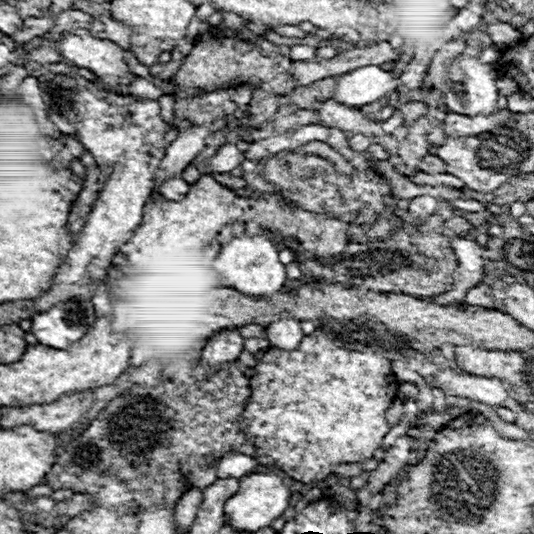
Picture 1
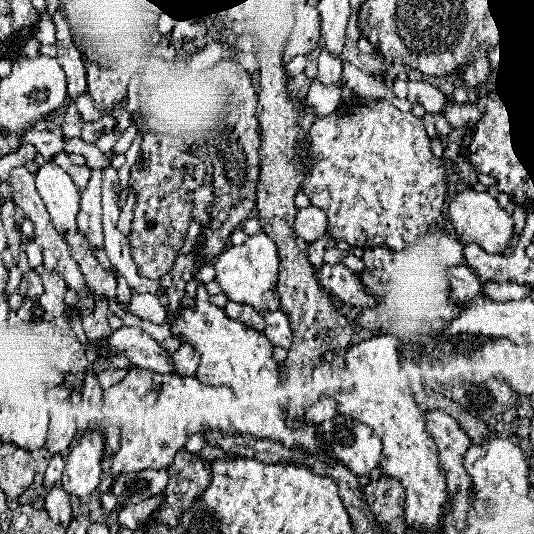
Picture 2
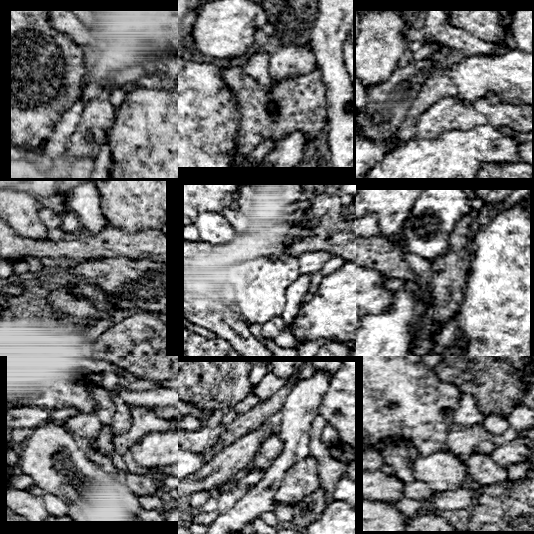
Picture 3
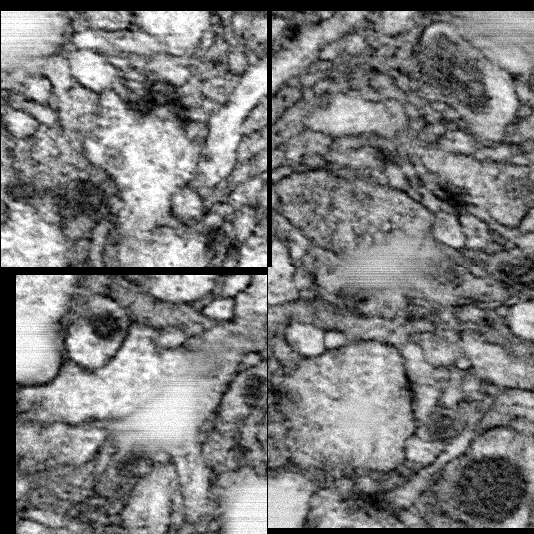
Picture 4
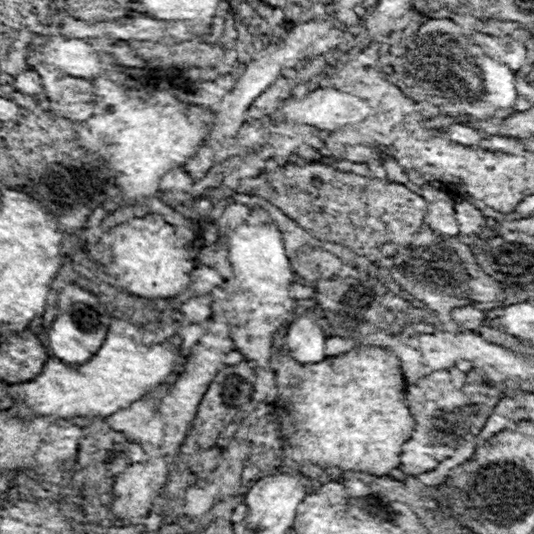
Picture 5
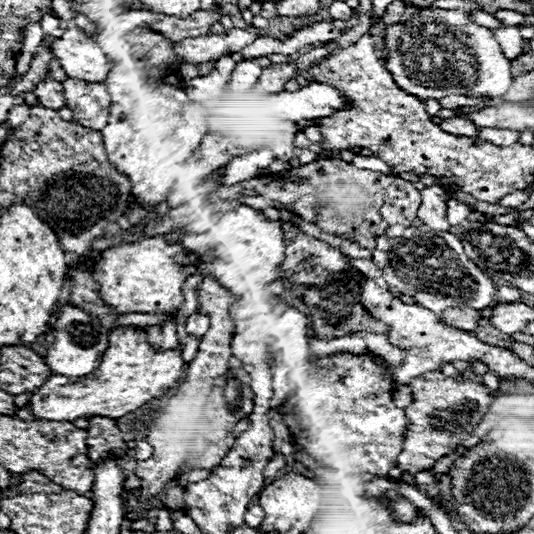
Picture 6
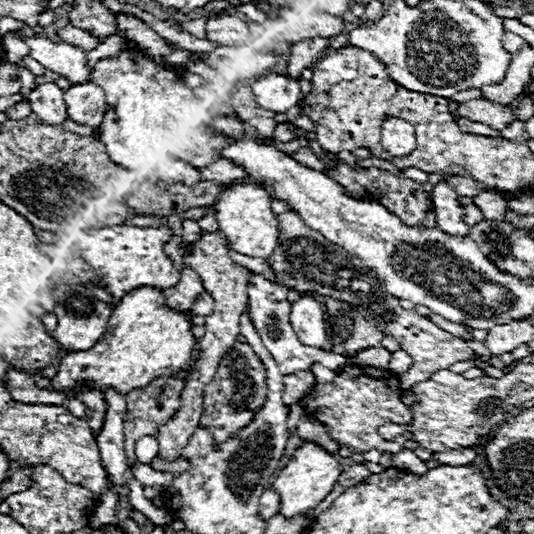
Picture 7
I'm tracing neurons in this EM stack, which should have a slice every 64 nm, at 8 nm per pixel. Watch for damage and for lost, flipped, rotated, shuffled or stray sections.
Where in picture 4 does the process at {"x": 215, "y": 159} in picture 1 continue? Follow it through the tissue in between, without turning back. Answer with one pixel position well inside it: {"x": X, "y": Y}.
{"x": 253, "y": 188}

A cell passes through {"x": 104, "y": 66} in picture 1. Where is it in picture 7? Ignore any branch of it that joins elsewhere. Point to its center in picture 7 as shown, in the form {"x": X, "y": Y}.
{"x": 64, "y": 58}

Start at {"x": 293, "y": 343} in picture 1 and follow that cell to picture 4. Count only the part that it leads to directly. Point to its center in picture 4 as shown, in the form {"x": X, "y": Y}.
{"x": 309, "y": 340}

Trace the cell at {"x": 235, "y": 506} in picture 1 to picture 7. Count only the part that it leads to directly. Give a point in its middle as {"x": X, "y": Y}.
{"x": 304, "y": 483}

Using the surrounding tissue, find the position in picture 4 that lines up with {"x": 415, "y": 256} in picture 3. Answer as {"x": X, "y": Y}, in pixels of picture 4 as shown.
{"x": 121, "y": 304}

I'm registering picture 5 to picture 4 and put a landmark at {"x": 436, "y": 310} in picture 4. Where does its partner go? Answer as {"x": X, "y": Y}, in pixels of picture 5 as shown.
{"x": 435, "y": 312}

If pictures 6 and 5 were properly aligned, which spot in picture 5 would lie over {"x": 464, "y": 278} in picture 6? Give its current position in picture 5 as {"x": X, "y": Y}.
{"x": 471, "y": 280}

